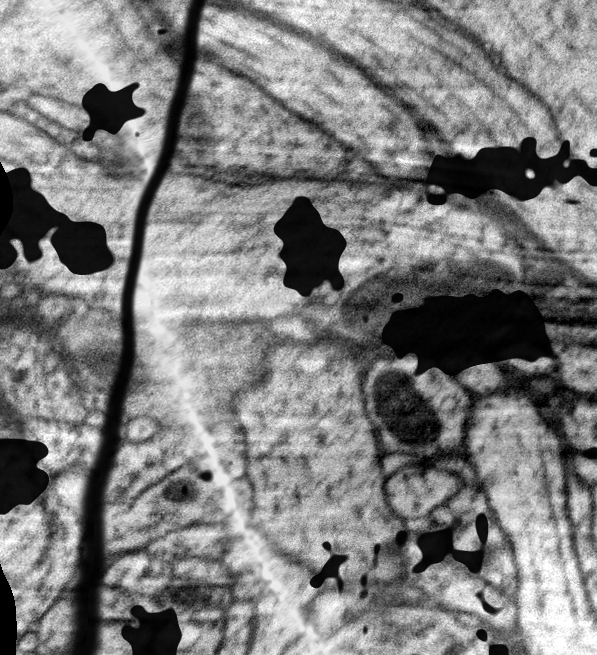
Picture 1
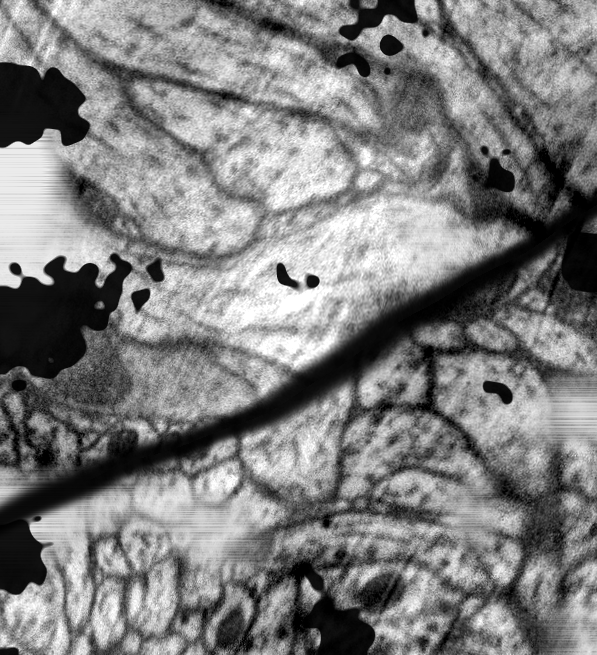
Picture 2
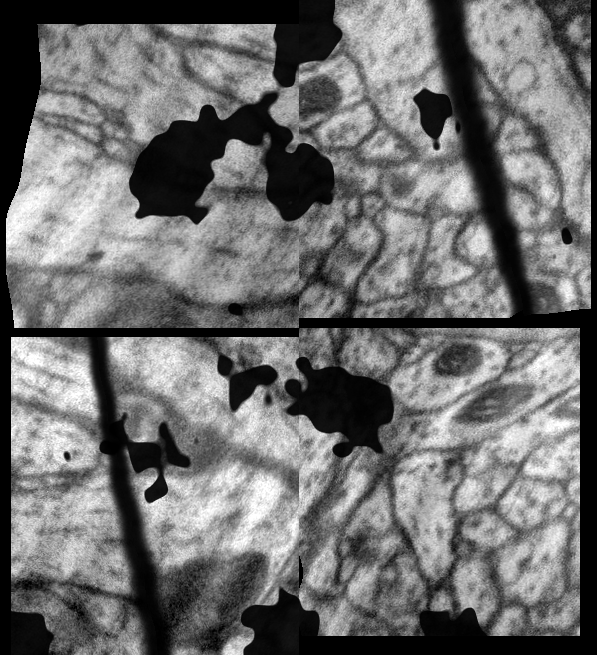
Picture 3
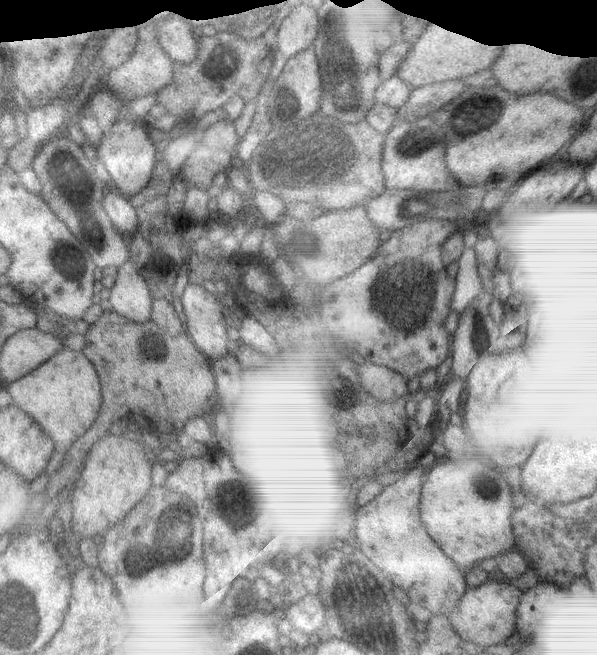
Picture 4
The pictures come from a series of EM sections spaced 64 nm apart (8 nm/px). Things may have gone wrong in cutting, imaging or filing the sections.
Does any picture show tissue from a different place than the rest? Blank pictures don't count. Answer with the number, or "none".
4

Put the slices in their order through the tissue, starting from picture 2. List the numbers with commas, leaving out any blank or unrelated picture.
2, 3, 1

